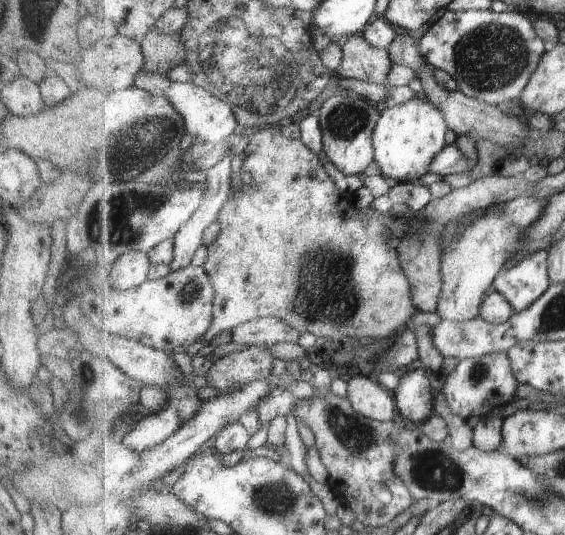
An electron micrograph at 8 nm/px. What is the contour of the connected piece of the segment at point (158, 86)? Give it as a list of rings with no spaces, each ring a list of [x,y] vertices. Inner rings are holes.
[[[142,69],[141,73],[137,74],[135,86],[147,90],[156,97],[171,100],[171,104],[177,108],[177,111],[184,118],[186,131],[190,133],[195,143],[219,144],[226,139],[232,140],[242,131],[239,125],[238,112],[235,112],[221,98],[211,94],[209,90],[196,86],[191,81],[181,83],[170,79],[169,76],[162,76],[155,72],[145,72]]]

